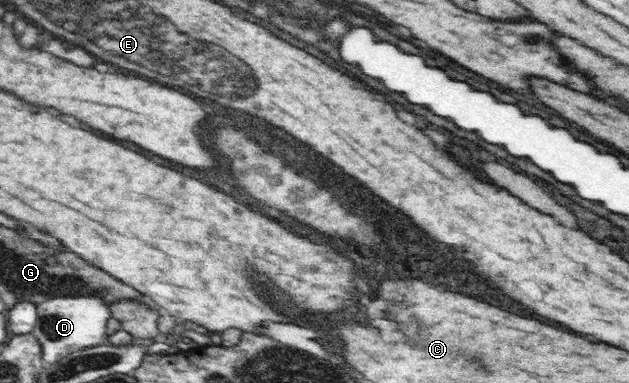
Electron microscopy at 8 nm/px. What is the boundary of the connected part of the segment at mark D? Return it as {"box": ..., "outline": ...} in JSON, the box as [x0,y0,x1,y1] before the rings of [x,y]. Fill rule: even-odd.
{"box":[32,295,111,366],"outline":[[[100,295],[62,296],[38,304],[38,318],[32,334],[42,345],[43,366],[57,363],[61,358],[82,349],[103,344],[111,314],[110,304]]]}

